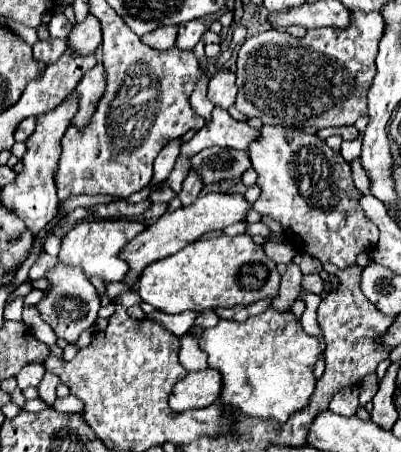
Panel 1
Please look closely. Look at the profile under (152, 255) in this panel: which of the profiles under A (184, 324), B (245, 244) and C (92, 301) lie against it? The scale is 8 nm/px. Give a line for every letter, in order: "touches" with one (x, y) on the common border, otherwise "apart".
A: apart
B: touches (168, 256)
C: apart

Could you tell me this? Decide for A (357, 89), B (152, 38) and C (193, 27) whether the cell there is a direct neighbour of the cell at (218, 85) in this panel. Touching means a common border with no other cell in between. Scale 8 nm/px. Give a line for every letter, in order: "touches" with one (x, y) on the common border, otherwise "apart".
A: touches (236, 89)
B: apart
C: apart

